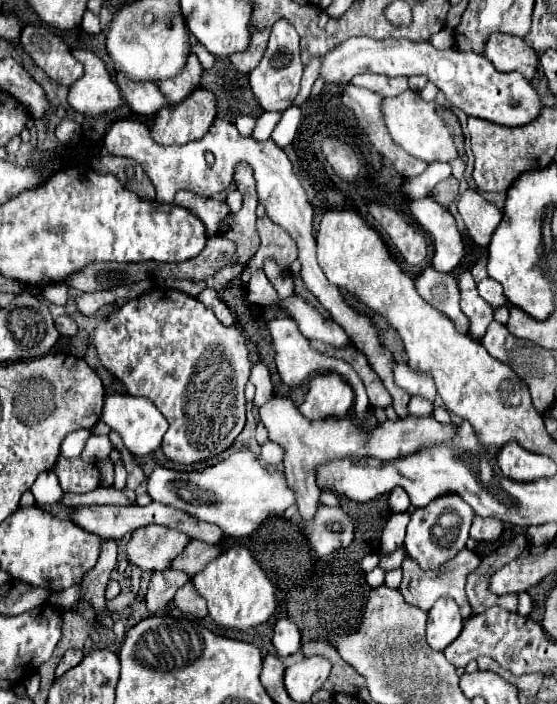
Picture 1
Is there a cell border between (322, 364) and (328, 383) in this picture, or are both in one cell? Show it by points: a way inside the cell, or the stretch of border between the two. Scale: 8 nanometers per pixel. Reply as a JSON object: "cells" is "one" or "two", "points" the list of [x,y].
{"cells":"two","points":[[308,384],[319,374],[337,373],[340,375],[342,379],[345,379],[350,384],[351,390],[354,390],[355,401],[350,415]]}

